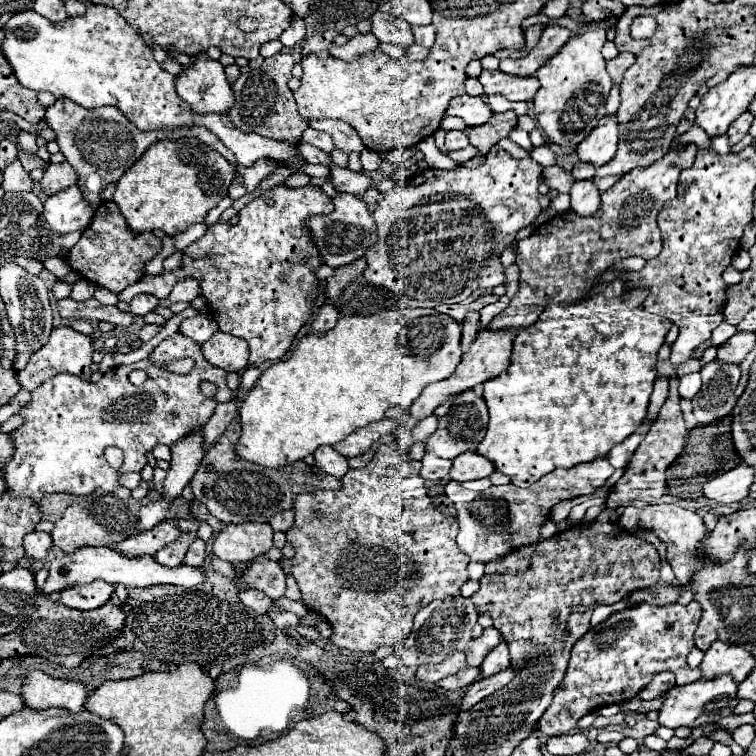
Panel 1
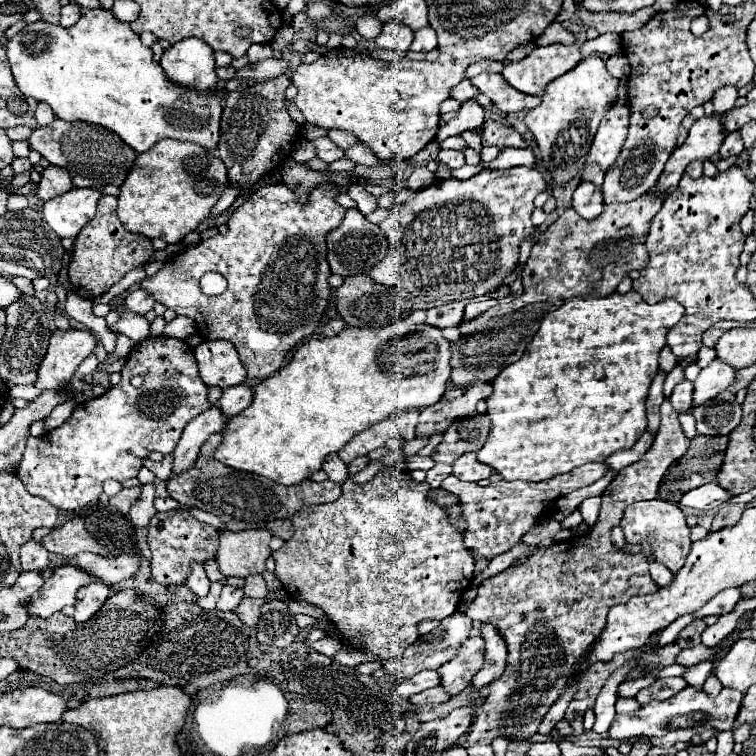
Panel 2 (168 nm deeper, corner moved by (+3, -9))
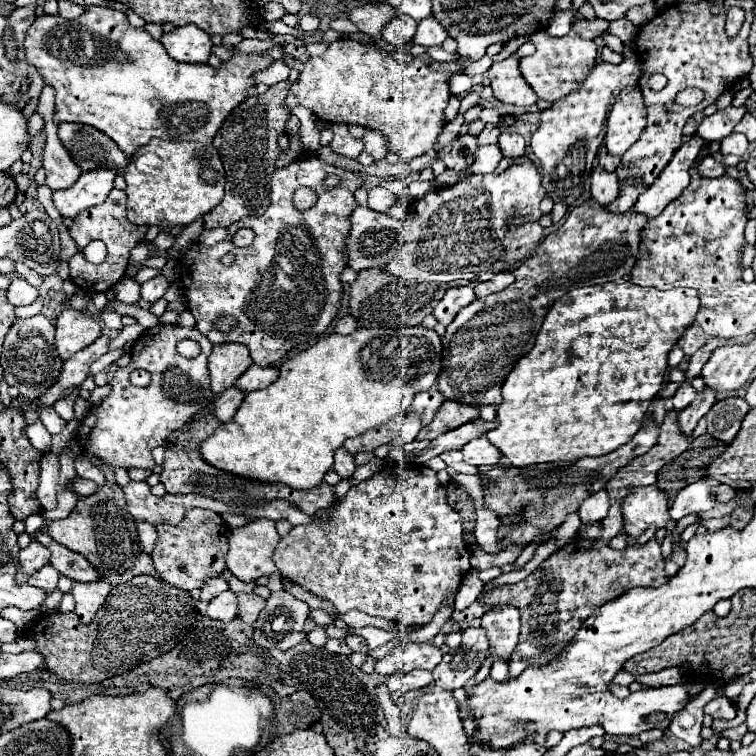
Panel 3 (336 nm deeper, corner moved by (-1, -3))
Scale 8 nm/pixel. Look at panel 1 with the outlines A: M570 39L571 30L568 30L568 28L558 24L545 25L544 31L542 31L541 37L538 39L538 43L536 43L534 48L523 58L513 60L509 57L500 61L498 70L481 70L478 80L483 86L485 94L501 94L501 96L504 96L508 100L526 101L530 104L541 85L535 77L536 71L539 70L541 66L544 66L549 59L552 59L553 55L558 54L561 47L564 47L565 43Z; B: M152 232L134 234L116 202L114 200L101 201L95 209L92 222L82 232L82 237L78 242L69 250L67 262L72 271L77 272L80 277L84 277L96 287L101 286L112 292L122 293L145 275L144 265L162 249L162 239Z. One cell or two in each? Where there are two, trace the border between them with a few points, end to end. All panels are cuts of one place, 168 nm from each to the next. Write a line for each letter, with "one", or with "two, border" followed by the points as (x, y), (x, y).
A: two, border (499, 70), (514, 75), (534, 76)
B: one

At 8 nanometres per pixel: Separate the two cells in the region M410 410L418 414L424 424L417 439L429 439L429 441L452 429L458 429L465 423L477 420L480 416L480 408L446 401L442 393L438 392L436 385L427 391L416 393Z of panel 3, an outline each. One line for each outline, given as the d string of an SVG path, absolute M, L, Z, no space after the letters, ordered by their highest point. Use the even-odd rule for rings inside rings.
M433 385L427 391L420 391L415 394L410 410L418 414L422 418L422 423L427 425L430 421L433 421L435 414L437 414L438 406L441 406L444 401L445 397L442 397L442 393L438 392L438 387Z
M444 401L441 406L438 406L437 414L433 421L424 425L423 429L419 431L417 439L435 439L443 433L448 433L452 429L458 429L469 423L470 421L477 420L480 414L480 408L474 406L462 406L457 402Z

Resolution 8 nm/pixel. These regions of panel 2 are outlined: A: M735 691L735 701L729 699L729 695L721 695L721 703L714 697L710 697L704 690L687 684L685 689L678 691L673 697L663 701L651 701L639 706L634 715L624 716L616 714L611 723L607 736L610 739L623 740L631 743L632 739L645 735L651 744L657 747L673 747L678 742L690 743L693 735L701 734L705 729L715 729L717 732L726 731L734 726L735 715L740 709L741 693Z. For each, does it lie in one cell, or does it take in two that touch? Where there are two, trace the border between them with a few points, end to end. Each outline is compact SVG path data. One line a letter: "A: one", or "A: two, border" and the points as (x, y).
A: one

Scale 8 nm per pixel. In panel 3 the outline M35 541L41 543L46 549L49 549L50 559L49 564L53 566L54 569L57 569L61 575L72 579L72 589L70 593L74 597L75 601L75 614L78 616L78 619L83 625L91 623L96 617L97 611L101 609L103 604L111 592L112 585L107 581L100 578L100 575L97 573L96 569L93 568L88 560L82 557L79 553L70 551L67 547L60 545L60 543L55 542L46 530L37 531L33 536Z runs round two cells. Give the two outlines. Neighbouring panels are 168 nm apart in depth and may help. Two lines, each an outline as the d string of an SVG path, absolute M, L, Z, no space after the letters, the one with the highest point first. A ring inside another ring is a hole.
M46 530L37 531L33 536L35 541L49 549L49 564L61 575L72 579L73 582L91 583L100 580L100 575L88 560L79 553L70 551L67 547L55 542Z
M100 578L91 583L73 582L70 593L75 601L75 614L83 625L91 623L111 592L112 585Z

